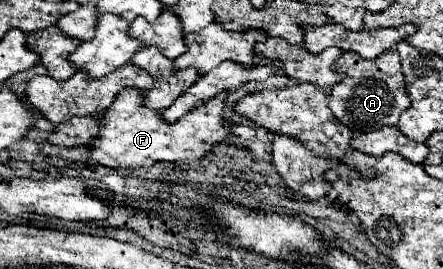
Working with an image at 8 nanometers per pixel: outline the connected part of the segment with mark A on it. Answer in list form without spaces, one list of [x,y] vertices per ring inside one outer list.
[[[397,50],[383,52],[375,60],[359,58],[347,52],[347,92],[333,92],[329,102],[329,108],[333,110],[337,120],[341,120],[353,130],[369,132],[383,126],[395,126],[399,122],[399,114],[407,110],[407,106],[409,96],[401,72],[401,56]]]

